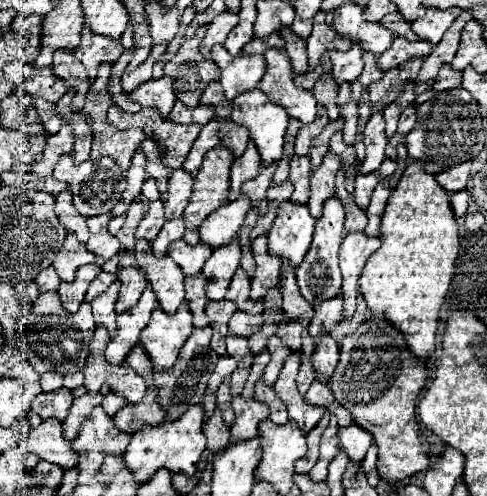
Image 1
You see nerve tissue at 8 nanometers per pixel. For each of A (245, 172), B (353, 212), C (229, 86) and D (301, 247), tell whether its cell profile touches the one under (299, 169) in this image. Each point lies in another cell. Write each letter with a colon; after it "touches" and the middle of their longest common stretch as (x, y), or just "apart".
A: apart
B: apart
C: apart
D: touches (297, 203)

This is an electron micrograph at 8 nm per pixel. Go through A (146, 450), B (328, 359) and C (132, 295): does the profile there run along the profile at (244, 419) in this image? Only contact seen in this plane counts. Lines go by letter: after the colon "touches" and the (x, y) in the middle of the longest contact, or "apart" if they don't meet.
A: apart
B: apart
C: apart

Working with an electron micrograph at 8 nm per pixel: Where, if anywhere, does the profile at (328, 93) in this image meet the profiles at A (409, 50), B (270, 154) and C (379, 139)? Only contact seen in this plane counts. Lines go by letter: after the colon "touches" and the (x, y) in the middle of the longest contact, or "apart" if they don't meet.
A: apart
B: apart
C: apart

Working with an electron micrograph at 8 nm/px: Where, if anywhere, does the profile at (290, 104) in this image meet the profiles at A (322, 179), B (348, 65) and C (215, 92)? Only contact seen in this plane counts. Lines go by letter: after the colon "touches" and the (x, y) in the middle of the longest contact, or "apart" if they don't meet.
A: apart
B: apart
C: apart

